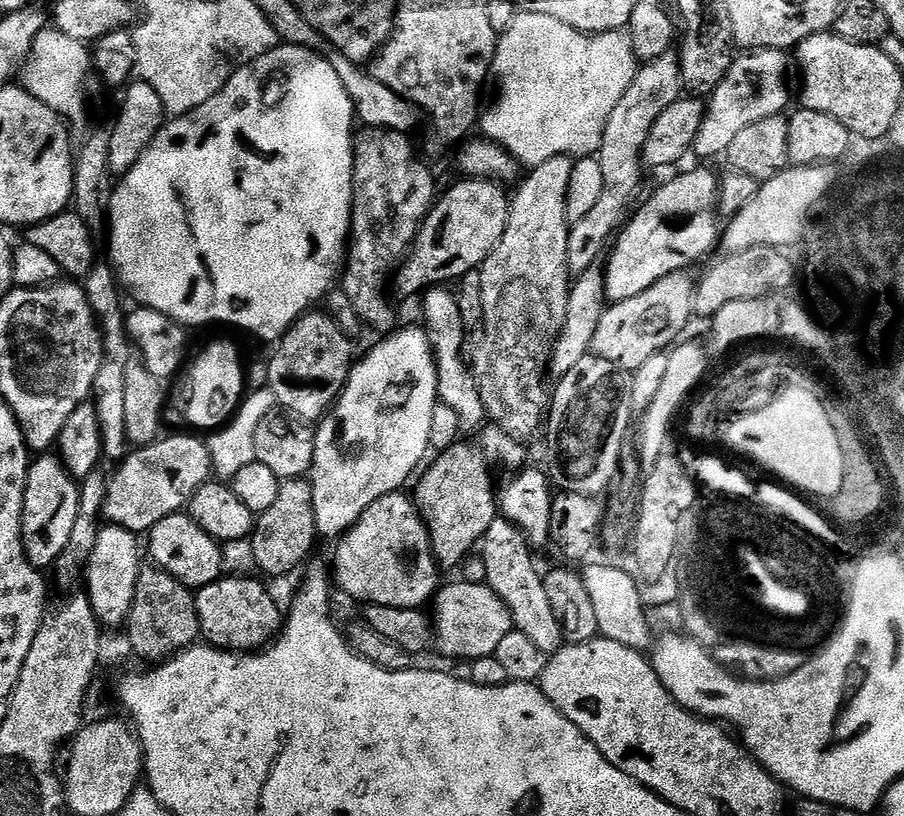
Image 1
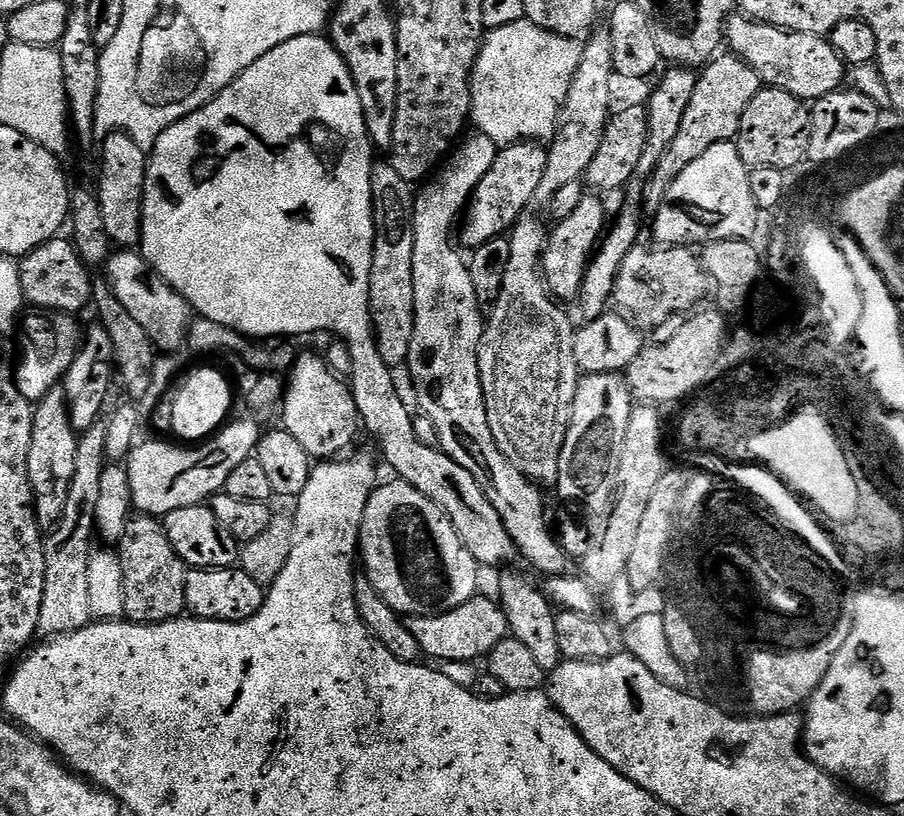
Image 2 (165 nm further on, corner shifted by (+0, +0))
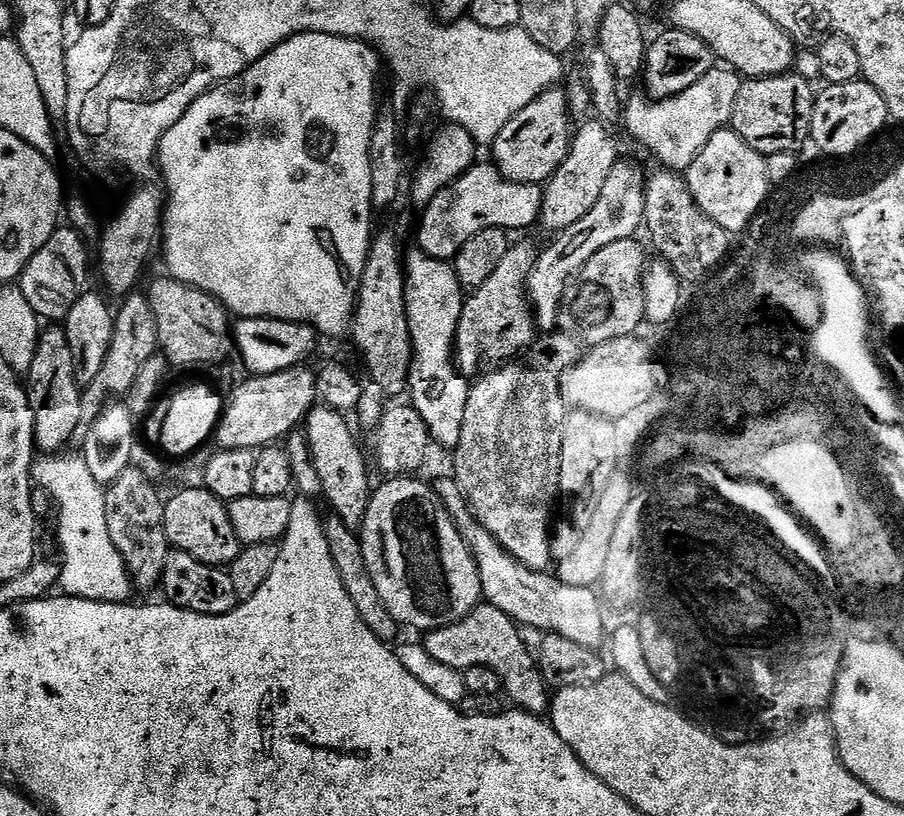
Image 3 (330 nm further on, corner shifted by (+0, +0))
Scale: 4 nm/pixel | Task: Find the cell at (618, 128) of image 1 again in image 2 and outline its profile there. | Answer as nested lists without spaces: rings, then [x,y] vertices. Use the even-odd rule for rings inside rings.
[[[585,194],[585,196],[582,198],[582,202],[578,202],[578,206],[570,213],[565,220],[559,221],[555,226],[557,227],[556,229],[553,230],[551,229],[550,235],[547,237],[545,246],[544,246],[544,252],[542,255],[542,275],[544,278],[544,283],[548,289],[549,292],[552,293],[553,297],[557,301],[560,302],[565,302],[564,300],[572,300],[575,301],[577,297],[580,295],[580,287],[582,286],[582,282],[584,281],[584,271],[588,269],[588,262],[592,258],[595,248],[597,247],[598,241],[601,239],[602,236],[602,231],[605,229],[606,226],[606,220],[604,224],[604,204],[602,201],[599,200],[601,197],[599,195],[592,196],[596,194]]]

